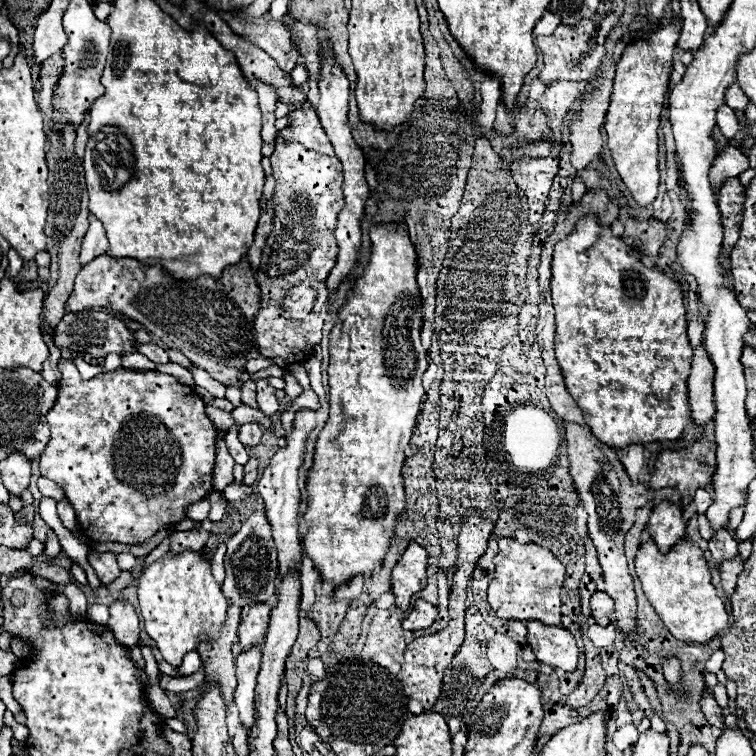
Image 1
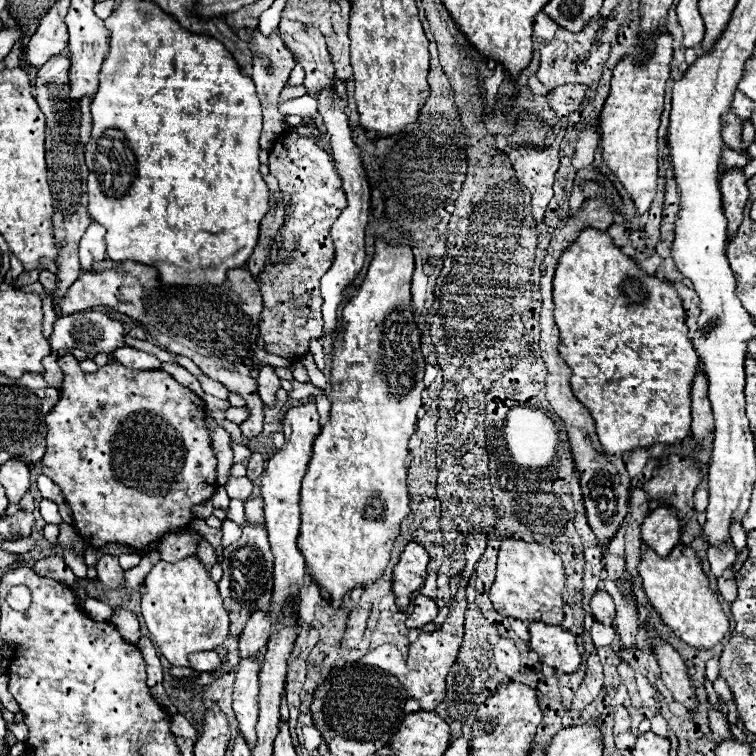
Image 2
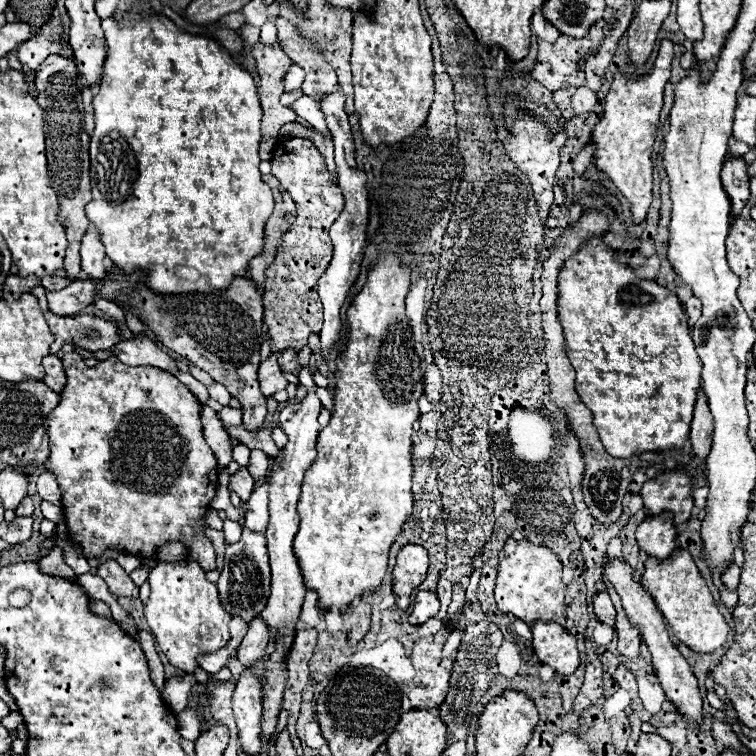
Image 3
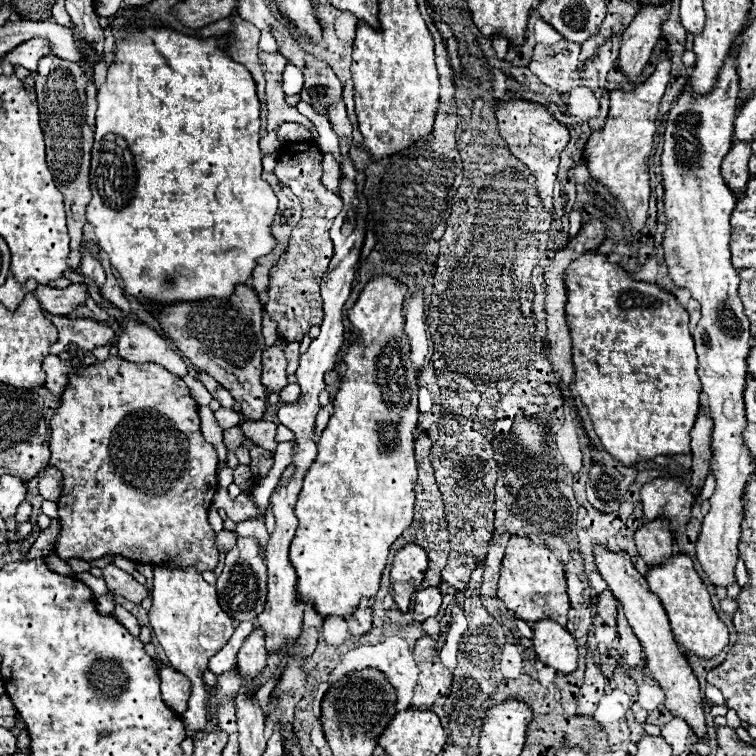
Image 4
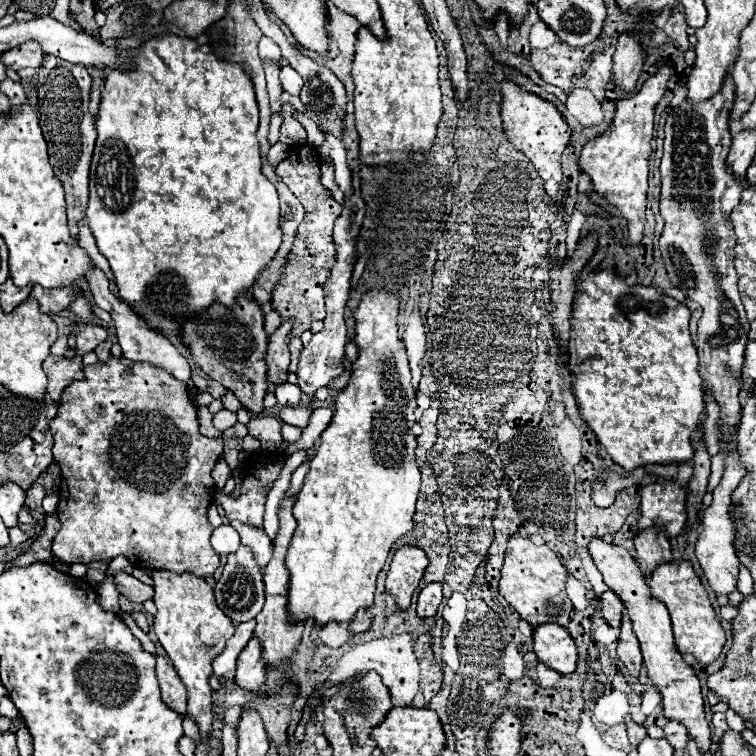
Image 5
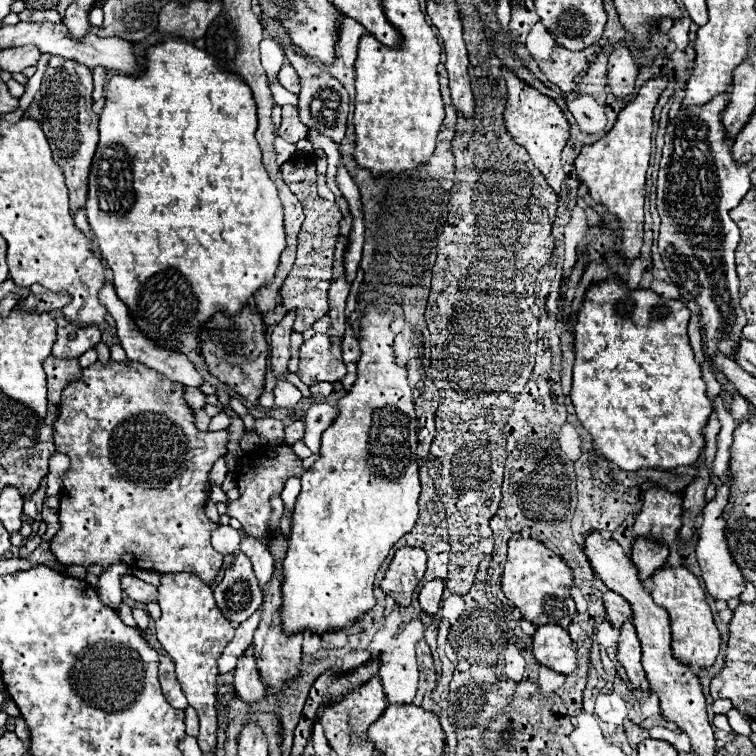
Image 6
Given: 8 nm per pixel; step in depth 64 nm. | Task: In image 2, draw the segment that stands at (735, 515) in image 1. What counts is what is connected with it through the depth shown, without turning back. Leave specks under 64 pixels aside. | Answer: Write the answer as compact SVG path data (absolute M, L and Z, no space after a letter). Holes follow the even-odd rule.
M735 521L729 529L732 542L735 546L737 554L746 547L746 534L742 528L741 522Z

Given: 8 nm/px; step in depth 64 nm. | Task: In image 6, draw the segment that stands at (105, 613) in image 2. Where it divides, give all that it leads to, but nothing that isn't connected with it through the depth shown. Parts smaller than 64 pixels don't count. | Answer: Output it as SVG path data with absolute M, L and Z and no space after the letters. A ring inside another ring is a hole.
M114 562L114 564L110 564L110 568L104 570L104 574L100 576L95 587L100 600L114 610L118 610L118 606L122 602L120 576L124 576L124 574L132 574L132 568L124 562Z

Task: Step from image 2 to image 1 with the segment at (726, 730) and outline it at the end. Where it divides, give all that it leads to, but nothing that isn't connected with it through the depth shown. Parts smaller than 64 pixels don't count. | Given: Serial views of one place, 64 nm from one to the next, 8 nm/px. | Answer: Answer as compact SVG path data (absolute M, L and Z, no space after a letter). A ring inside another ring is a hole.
M704 688L702 698L700 698L700 706L702 706L702 712L704 712L706 720L708 720L712 726L716 726L716 728L724 730L724 716L722 716L722 708L716 704L714 694L712 694L712 690L710 690L710 688Z

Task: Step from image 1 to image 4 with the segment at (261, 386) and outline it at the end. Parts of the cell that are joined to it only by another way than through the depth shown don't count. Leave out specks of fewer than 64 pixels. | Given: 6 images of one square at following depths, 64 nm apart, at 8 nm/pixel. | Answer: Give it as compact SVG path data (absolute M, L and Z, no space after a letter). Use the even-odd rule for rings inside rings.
M278 340L270 350L262 356L262 384L268 392L280 392L288 384L286 380L286 358L284 358L284 344Z

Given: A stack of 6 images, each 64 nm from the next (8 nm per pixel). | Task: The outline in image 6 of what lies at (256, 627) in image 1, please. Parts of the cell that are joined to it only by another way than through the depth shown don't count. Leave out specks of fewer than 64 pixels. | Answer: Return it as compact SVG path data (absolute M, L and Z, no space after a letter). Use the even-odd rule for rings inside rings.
M250 646L244 656L240 656L238 666L234 670L234 688L236 694L246 702L254 704L264 698L266 686L260 680L260 672L256 666L256 656L254 656L254 646Z

